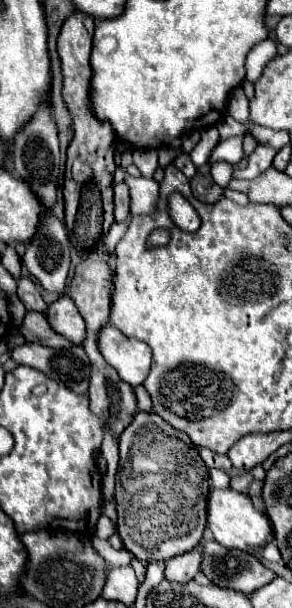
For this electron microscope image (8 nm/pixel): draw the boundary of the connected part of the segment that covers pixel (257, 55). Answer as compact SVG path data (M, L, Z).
M266 39L258 45L254 45L246 59L246 81L256 83L262 77L266 63L274 57L276 57L276 43L272 39Z

